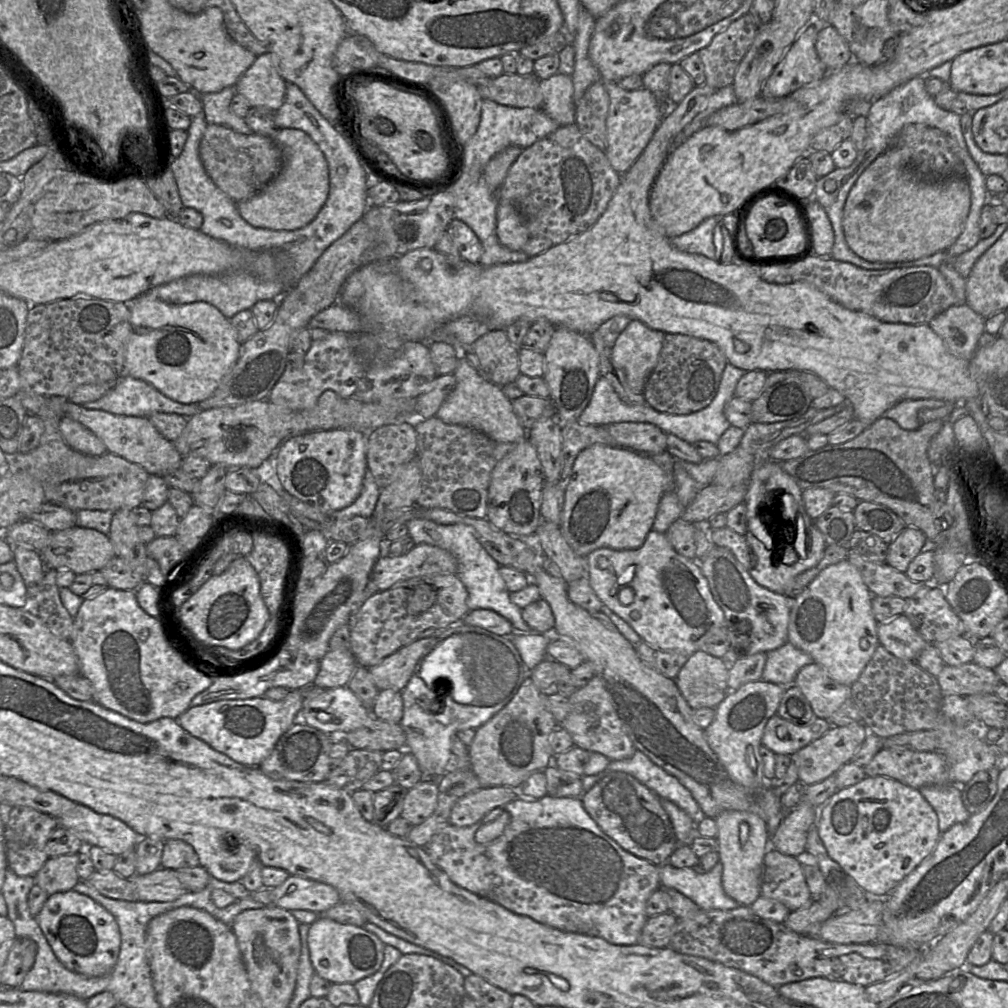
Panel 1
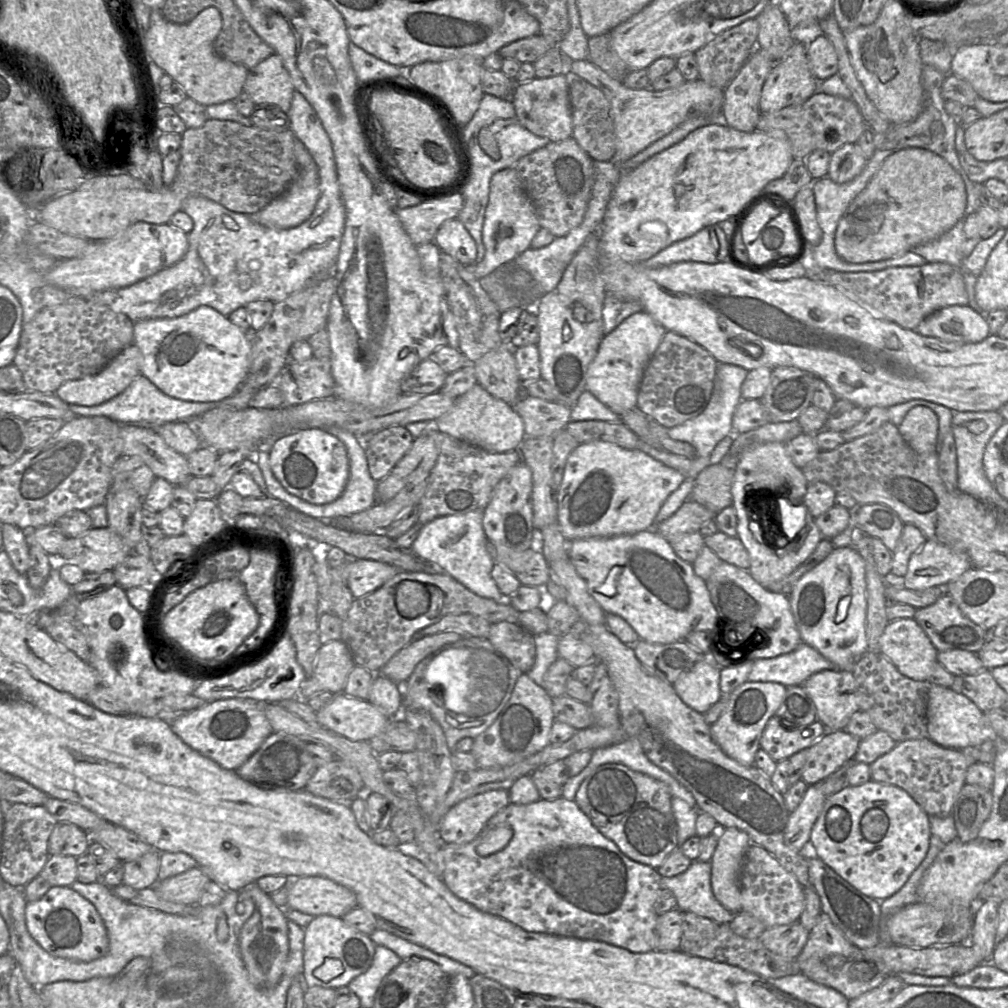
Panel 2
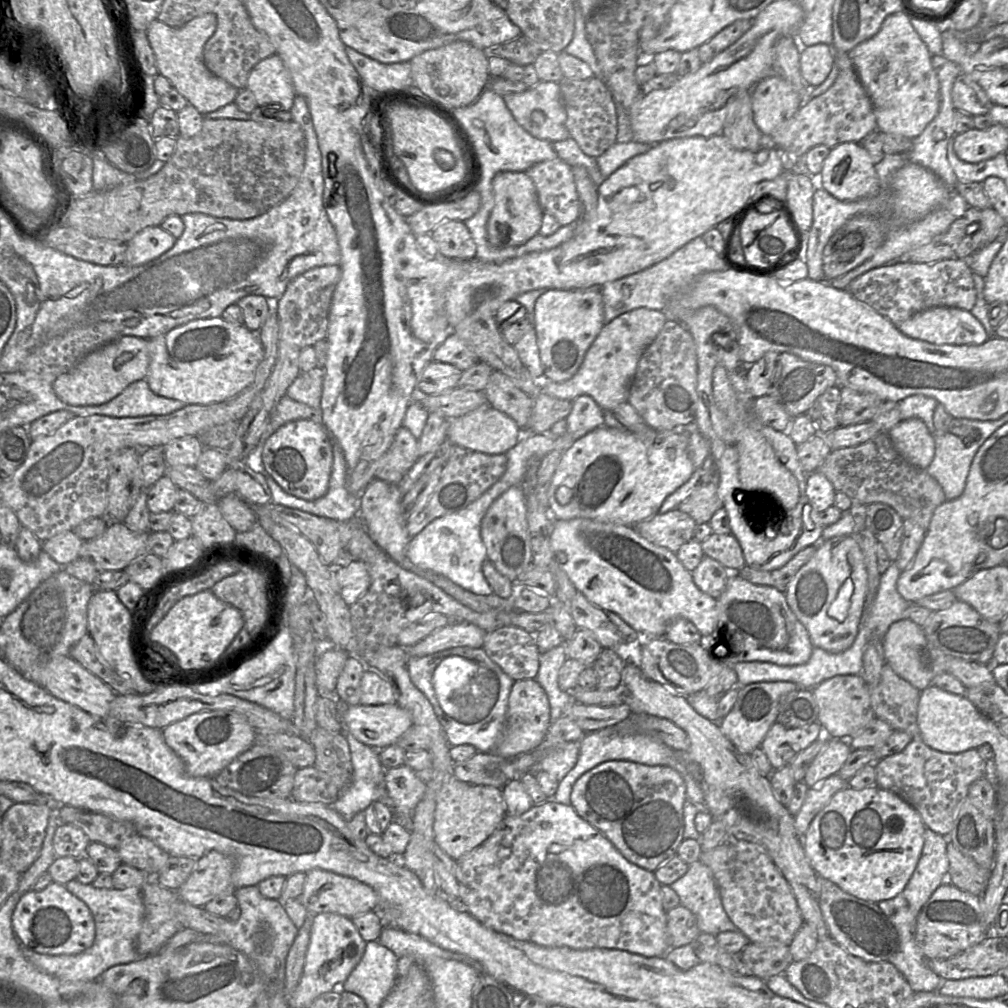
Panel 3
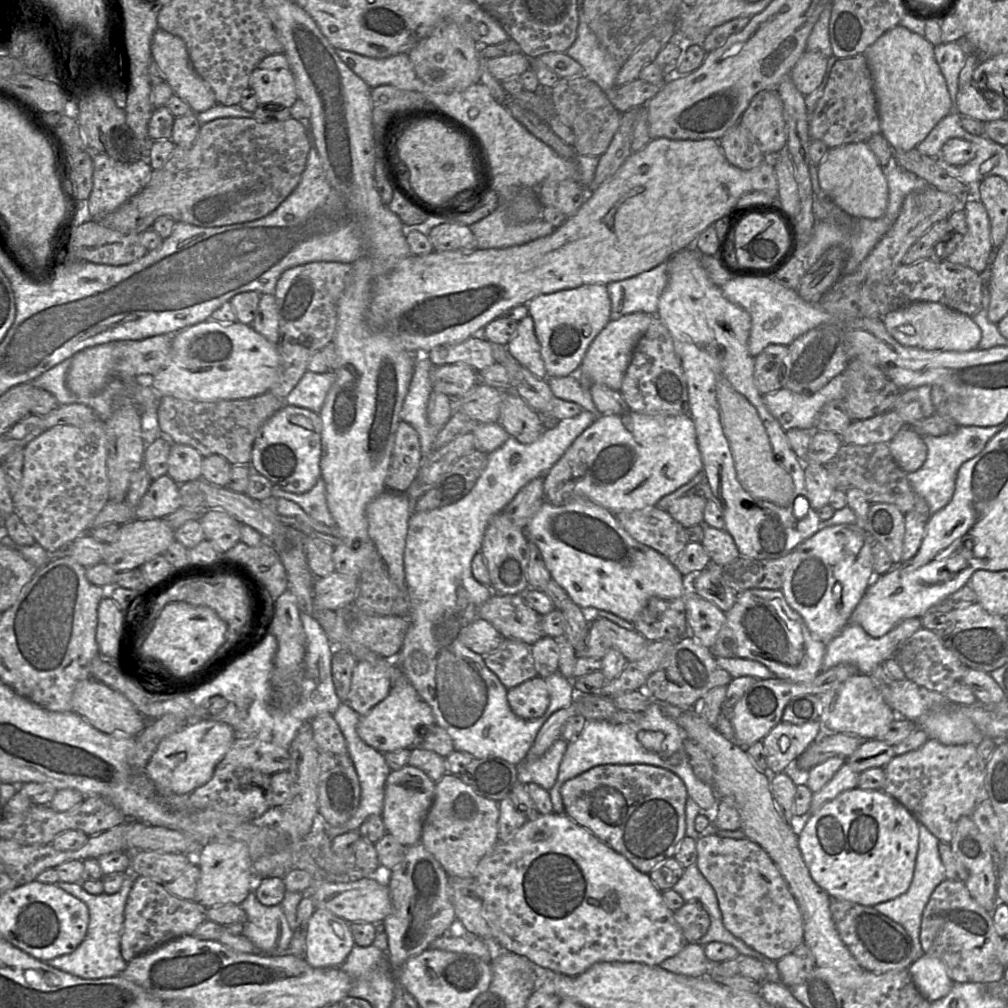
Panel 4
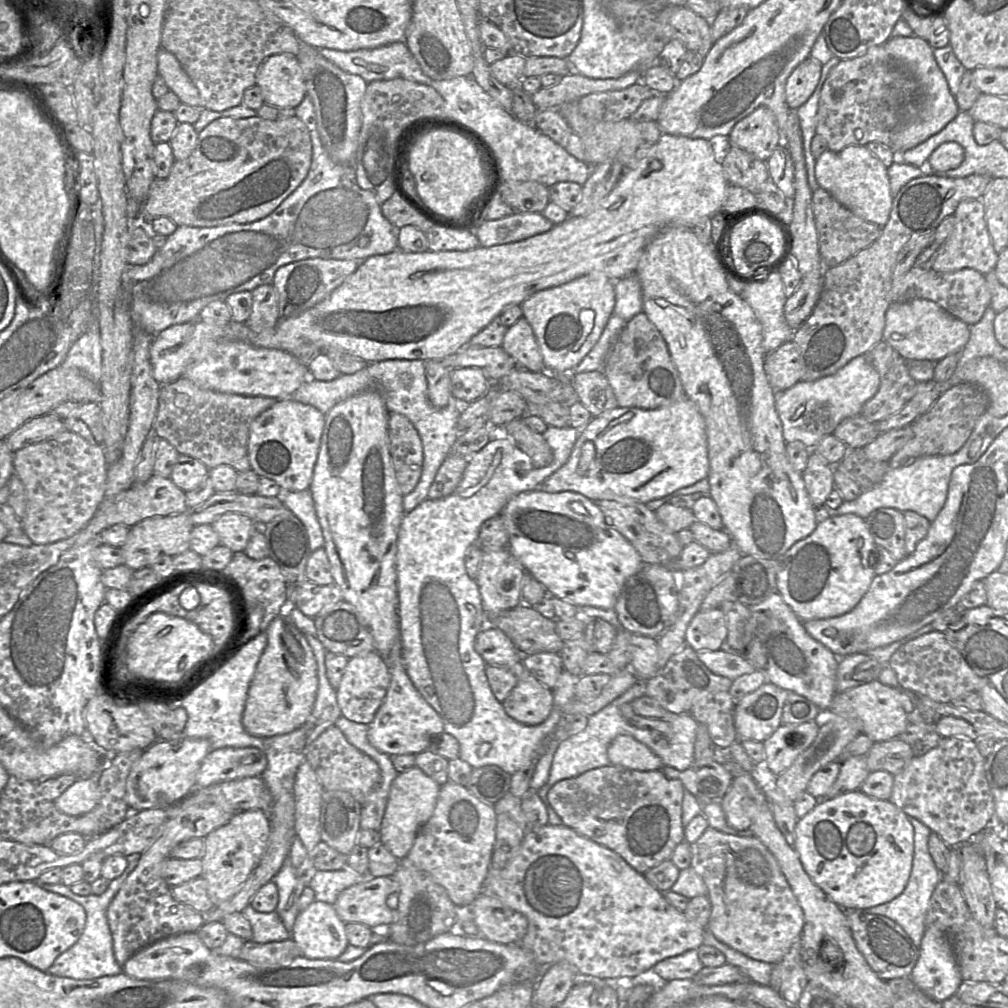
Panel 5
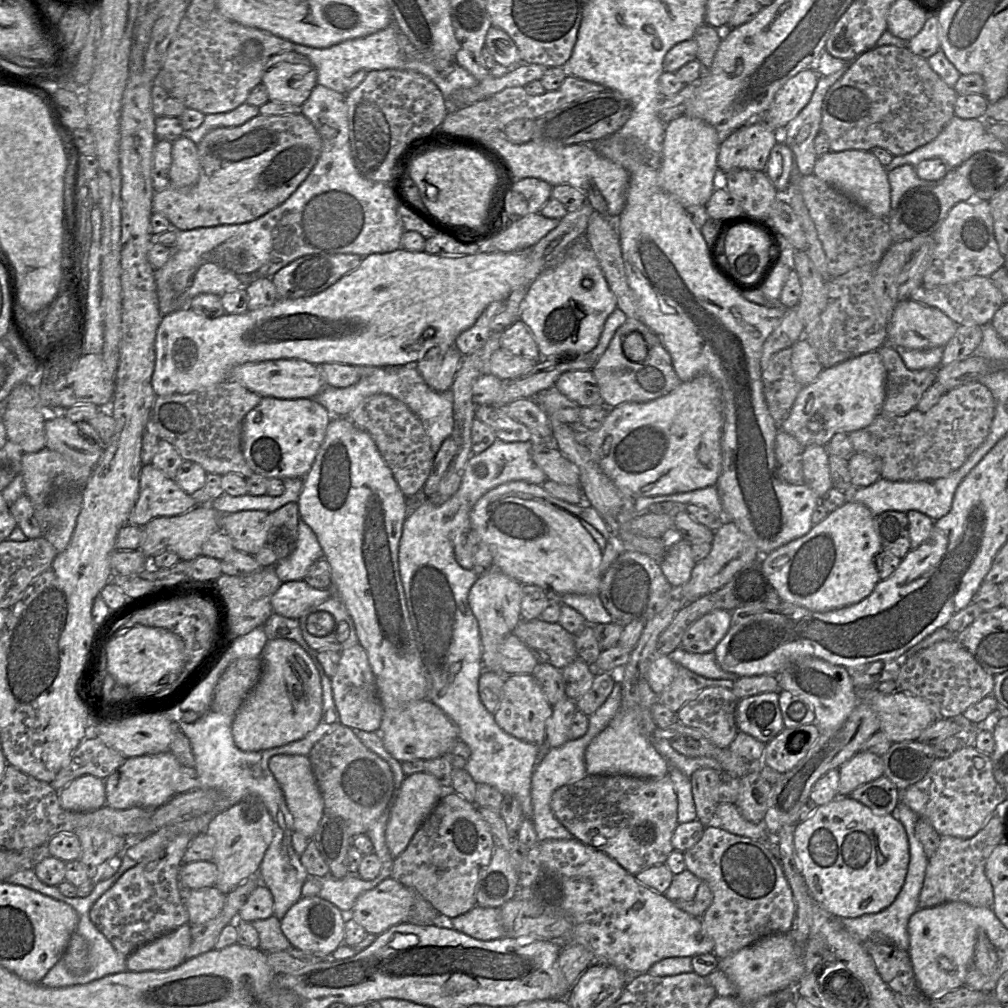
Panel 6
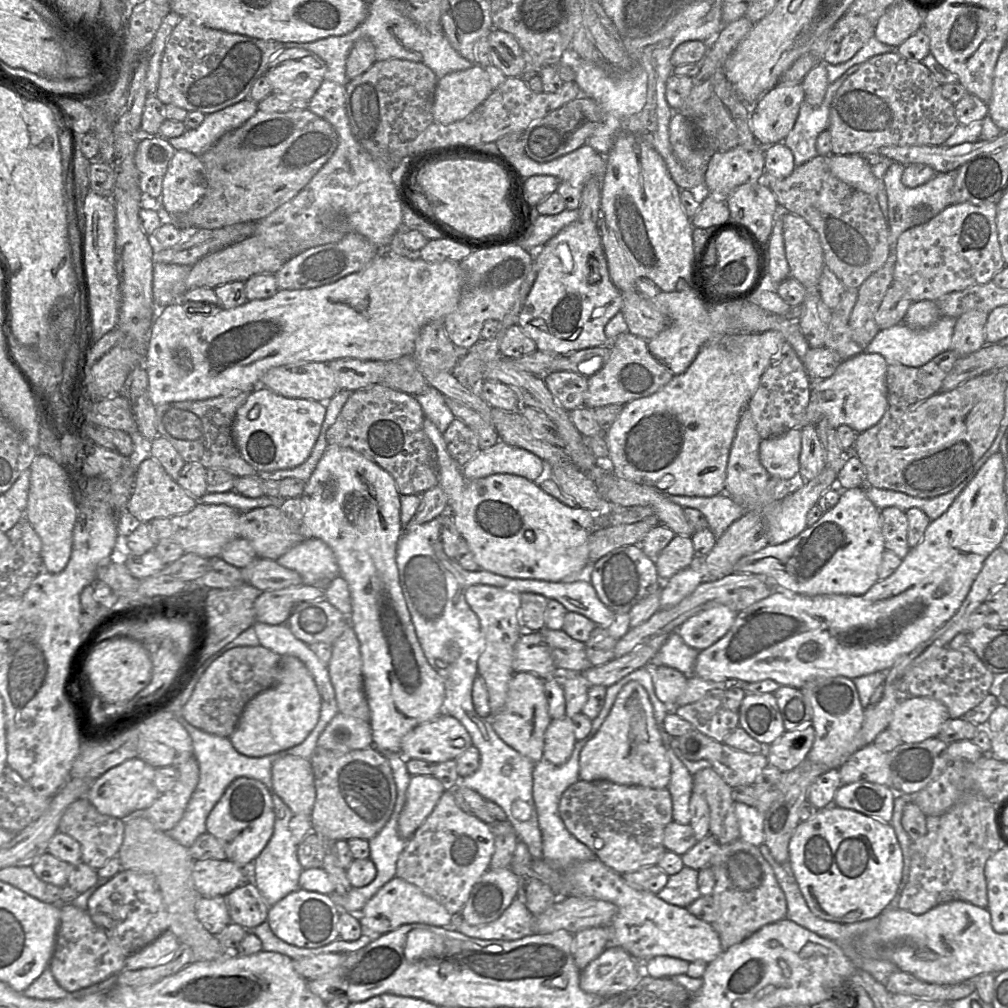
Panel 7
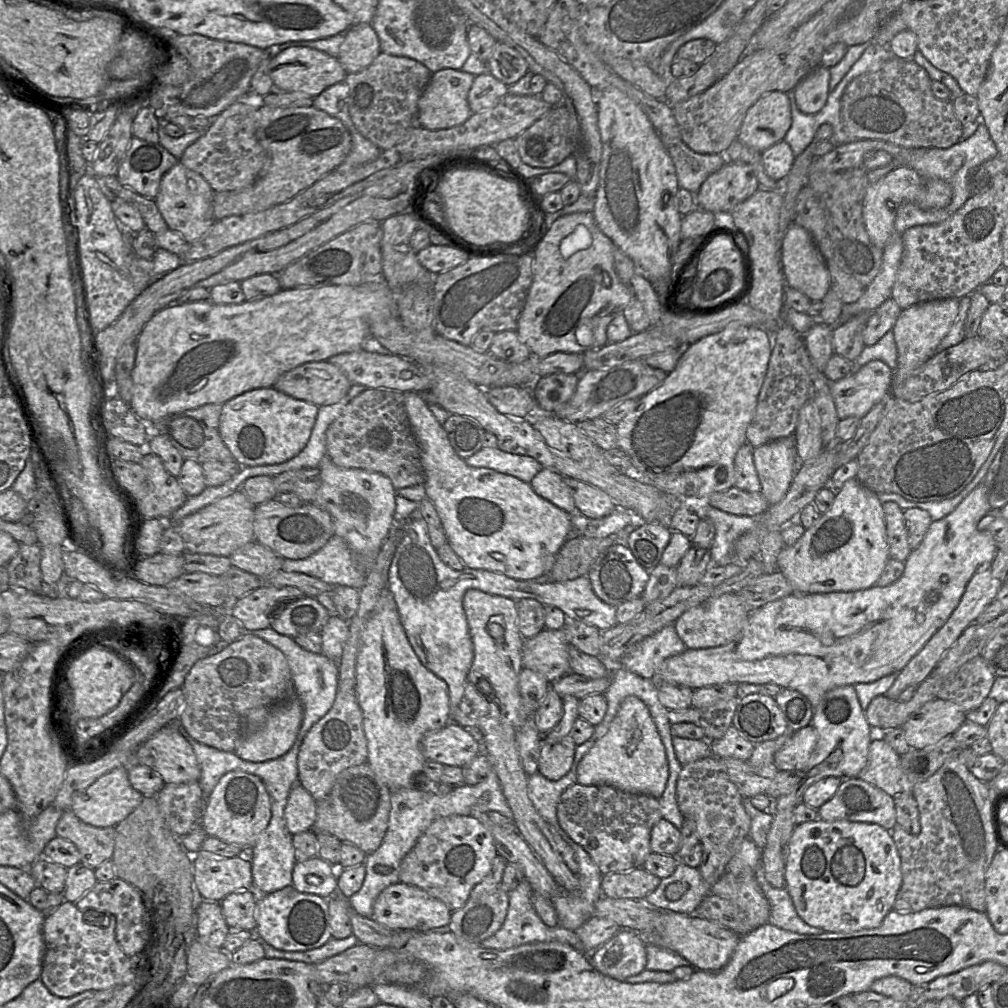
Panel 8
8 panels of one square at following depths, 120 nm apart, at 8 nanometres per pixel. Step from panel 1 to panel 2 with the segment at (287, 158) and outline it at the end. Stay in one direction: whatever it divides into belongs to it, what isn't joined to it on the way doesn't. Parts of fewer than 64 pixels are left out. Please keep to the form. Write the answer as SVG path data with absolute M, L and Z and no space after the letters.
M295 140L294 154L298 164L298 174L287 190L255 214L245 214L263 226L275 229L294 228L305 222L313 213L320 196L318 167L300 140Z

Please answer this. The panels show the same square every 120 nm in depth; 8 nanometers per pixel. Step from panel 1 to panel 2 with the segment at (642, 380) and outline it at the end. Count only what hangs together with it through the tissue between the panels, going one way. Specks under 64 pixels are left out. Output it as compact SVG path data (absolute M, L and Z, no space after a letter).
M646 311L637 312L635 314L632 314L625 320L623 320L613 331L605 334L602 337L601 342L598 347L598 350L597 350L597 354L596 354L595 358L593 359L593 361L590 363L588 370L587 370L585 391L591 392L599 401L601 401L603 404L605 404L607 407L609 407L612 411L614 411L618 415L621 415L621 418L622 418L622 414L625 411L636 408L638 391L639 391L641 380L643 378L645 368L646 368L648 362L650 361L651 357L653 356L654 352L658 348L659 344L661 343L665 332L666 332L666 329L662 325L660 325L658 322L656 322L651 317L651 315L649 313L647 313Z

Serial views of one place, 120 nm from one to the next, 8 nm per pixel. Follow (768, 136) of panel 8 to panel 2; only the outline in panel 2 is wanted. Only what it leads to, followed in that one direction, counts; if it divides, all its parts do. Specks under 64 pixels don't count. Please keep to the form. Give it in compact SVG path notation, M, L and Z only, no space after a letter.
M823 33L807 45L806 55L810 69L819 82L838 72L836 51Z

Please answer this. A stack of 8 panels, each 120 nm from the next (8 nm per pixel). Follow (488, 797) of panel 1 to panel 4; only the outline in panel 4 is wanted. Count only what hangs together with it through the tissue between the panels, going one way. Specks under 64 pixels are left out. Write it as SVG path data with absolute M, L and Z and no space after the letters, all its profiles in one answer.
M449 772L435 784L435 796L423 823L420 843L449 876L473 878L480 860L498 842L499 804L479 796Z

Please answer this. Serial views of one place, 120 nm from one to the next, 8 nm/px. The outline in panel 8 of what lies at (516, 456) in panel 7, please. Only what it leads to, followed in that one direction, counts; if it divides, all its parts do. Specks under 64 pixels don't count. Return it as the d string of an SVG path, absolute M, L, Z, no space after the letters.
M482 447L464 460L472 467L491 468L526 483L530 483L543 468L541 463L531 456L508 453L499 447Z

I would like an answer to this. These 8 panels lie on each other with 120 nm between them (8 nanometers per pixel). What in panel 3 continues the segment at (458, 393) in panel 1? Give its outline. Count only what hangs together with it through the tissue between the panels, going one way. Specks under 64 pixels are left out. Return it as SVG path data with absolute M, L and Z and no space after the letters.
M489 403L463 416L448 419L447 438L454 445L486 454L505 454L523 435L524 431L511 417L493 408Z

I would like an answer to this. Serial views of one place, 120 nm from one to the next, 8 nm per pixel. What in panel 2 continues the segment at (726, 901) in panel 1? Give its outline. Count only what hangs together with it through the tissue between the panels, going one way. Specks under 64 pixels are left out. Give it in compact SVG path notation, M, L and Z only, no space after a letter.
M692 861L683 873L673 877L662 877L661 888L672 892L677 908L711 919L717 924L730 923L734 914L721 905L711 888L711 863Z

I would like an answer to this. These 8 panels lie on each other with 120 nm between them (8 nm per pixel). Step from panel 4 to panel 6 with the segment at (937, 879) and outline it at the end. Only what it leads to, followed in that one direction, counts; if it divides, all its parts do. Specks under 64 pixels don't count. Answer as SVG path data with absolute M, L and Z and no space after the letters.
M899 802L891 815L905 828L909 845L909 865L904 884L893 903L884 910L875 914L866 914L857 918L841 918L843 927L860 943L865 942L872 935L884 935L902 950L909 948L908 922L910 917L919 910L919 895L923 886L928 864L923 847L915 835L915 826L918 816L904 803Z

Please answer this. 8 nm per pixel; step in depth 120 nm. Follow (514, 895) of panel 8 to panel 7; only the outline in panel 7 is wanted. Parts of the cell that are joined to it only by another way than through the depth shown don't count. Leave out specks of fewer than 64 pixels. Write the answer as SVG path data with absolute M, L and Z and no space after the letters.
M516 897L499 918L485 925L471 926L453 917L453 930L480 940L513 941L534 934L534 915Z

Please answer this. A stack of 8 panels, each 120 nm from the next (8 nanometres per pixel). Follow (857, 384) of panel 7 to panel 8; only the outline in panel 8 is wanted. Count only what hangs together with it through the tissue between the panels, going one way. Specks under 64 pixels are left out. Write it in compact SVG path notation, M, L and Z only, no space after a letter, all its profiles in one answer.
M872 360L846 377L831 382L839 420L857 417L860 420L878 402L890 395L891 368L880 360Z

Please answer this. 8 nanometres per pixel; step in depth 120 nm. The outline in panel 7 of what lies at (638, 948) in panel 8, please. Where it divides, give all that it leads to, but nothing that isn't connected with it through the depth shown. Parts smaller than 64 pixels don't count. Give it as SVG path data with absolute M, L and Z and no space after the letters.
M608 945L581 971L580 988L601 999L633 988L644 974L642 964L624 949Z

